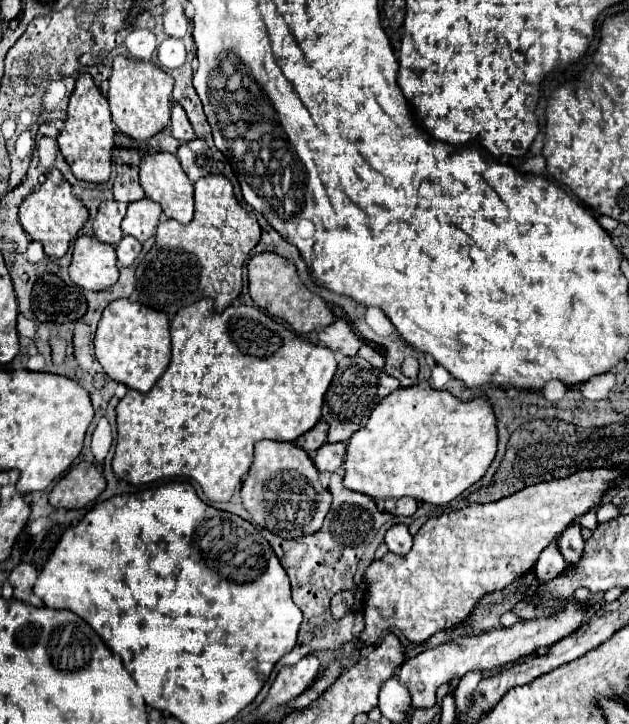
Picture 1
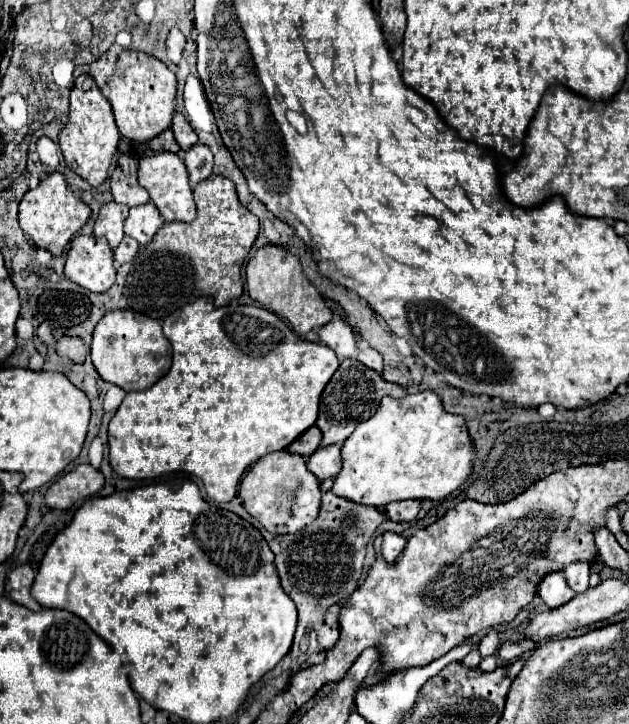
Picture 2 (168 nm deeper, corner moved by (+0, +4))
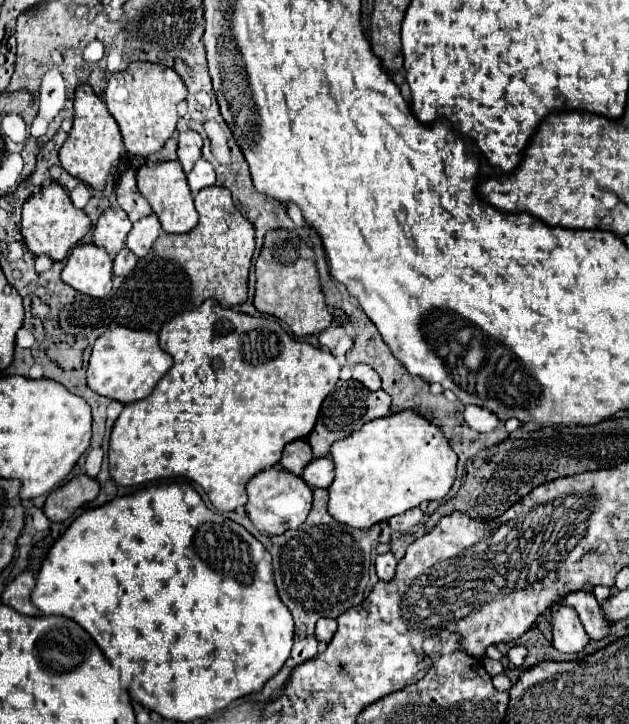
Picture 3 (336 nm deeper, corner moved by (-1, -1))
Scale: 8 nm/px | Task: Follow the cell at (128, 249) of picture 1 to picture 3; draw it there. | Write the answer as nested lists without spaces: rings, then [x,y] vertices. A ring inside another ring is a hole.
[[[122,248],[118,252],[118,256],[114,258],[114,276],[126,276],[128,272],[132,272],[132,268],[136,266],[136,256],[128,250],[128,248]]]

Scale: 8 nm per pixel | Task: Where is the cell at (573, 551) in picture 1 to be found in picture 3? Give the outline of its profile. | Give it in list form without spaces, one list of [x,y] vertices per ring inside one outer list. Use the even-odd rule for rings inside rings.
[[[582,590],[572,592],[572,594],[568,594],[564,598],[564,604],[572,606],[578,612],[578,618],[584,624],[584,630],[590,636],[590,640],[598,642],[608,634],[610,624],[602,616],[602,610],[600,610],[600,606],[598,606],[598,602],[596,602],[596,598],[592,594],[582,592]]]

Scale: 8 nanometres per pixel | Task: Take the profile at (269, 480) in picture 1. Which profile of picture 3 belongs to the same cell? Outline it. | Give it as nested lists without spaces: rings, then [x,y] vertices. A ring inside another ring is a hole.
[[[272,466],[270,470],[256,474],[248,482],[246,490],[248,490],[246,512],[252,524],[264,536],[278,536],[290,528],[298,528],[300,524],[306,522],[312,508],[312,488],[304,480],[300,480],[300,476],[294,476],[280,466]]]

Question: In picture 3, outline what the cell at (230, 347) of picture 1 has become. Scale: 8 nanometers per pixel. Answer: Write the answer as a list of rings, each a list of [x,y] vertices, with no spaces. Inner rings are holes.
[[[206,300],[200,308],[184,312],[184,314],[172,318],[168,324],[162,326],[158,336],[160,336],[160,348],[174,358],[174,364],[168,370],[168,374],[156,384],[154,392],[148,398],[124,406],[122,414],[118,416],[114,428],[112,428],[112,436],[110,436],[110,452],[108,452],[108,456],[110,456],[110,474],[122,486],[136,486],[136,484],[144,484],[144,482],[158,480],[158,478],[170,478],[172,474],[174,476],[186,476],[186,478],[190,478],[192,482],[196,482],[196,484],[200,484],[204,488],[204,492],[208,494],[208,498],[210,498],[210,502],[212,502],[212,506],[216,510],[232,512],[238,506],[246,504],[246,484],[248,484],[248,480],[252,476],[256,476],[258,472],[278,464],[278,460],[282,456],[282,448],[288,442],[306,438],[312,432],[324,398],[334,388],[334,384],[340,380],[340,364],[330,352],[326,352],[322,348],[314,348],[308,342],[298,342],[298,340],[290,338],[286,334],[286,330],[280,326],[278,320],[264,318],[264,316],[262,318],[248,316],[248,314],[242,314],[242,312],[234,312],[232,308],[224,310],[214,300]],[[212,320],[222,322],[222,328],[214,330]]]

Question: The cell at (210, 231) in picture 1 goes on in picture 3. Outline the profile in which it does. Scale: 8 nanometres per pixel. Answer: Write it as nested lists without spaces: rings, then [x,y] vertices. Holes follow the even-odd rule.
[[[218,186],[204,188],[196,194],[194,202],[200,214],[198,226],[186,234],[162,234],[154,242],[148,256],[138,260],[136,268],[124,278],[122,286],[110,300],[112,322],[116,322],[110,326],[126,326],[136,330],[160,332],[162,324],[166,324],[170,318],[198,308],[198,304],[202,304],[206,298],[220,302],[224,308],[232,308],[246,302],[248,272],[250,272],[250,260],[254,252],[254,226],[236,210],[228,188],[218,188]]]

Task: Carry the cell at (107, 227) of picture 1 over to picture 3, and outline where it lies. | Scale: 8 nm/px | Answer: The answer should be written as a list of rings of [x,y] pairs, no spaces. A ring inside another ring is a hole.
[[[120,208],[106,210],[94,228],[94,244],[104,248],[112,258],[116,252],[124,246],[124,240],[132,228],[132,222],[128,220],[126,212]]]

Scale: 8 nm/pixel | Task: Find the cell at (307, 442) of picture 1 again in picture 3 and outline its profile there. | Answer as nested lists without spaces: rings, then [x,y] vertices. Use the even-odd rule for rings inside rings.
[[[294,440],[290,444],[286,444],[282,458],[280,458],[280,466],[292,474],[302,474],[302,470],[308,466],[308,462],[312,460],[312,452],[306,440]]]

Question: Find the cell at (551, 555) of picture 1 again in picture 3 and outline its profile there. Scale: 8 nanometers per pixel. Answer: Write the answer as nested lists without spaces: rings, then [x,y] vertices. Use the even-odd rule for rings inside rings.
[[[562,602],[552,608],[552,632],[554,648],[564,654],[578,654],[590,642],[574,608],[564,606]]]

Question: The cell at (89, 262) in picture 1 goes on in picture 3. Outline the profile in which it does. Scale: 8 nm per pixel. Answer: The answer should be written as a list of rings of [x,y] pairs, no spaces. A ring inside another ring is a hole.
[[[96,244],[72,250],[62,270],[62,280],[88,296],[106,296],[112,288],[112,258]]]

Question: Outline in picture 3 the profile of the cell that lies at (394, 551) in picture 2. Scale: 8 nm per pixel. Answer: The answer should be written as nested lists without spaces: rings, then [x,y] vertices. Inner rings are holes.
[[[392,552],[382,554],[382,556],[376,556],[374,566],[376,566],[376,574],[378,574],[378,578],[380,578],[382,582],[388,582],[388,580],[392,580],[392,578],[394,578],[396,558],[394,558],[394,554],[392,554]]]

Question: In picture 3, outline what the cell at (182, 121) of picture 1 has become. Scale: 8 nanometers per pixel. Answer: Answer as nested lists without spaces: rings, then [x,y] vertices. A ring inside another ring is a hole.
[[[188,130],[180,132],[178,136],[178,160],[182,164],[182,170],[188,174],[196,160],[202,158],[202,138],[198,132]]]

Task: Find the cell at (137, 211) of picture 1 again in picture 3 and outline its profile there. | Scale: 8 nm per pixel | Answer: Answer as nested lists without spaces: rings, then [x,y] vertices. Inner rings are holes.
[[[152,214],[152,216],[146,216],[146,218],[138,220],[132,226],[132,230],[130,230],[128,238],[126,238],[126,246],[138,258],[144,258],[158,236],[160,236],[160,224],[158,224],[158,218]]]

